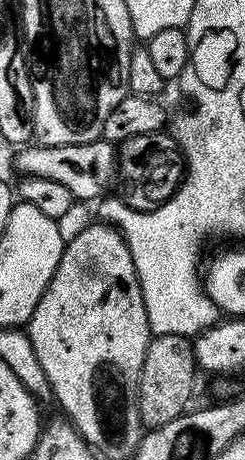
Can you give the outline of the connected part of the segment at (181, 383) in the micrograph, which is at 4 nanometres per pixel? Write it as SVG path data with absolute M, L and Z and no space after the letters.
M158 335L150 338L143 373L139 381L139 413L141 422L152 429L175 421L175 417L190 410L193 399L193 382L199 376L193 343L183 335Z

